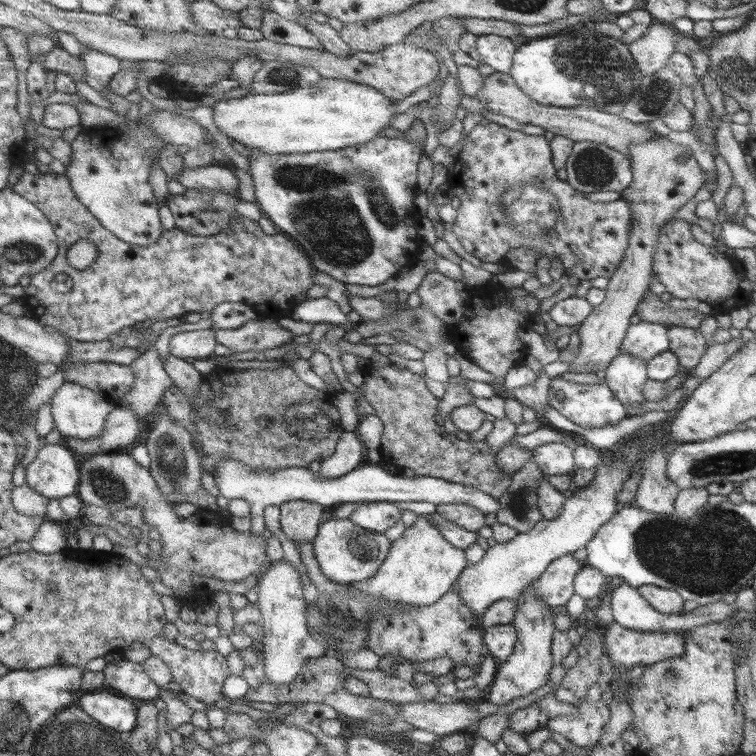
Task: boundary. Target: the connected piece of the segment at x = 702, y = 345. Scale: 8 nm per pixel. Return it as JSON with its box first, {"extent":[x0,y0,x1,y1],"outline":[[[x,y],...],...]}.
{"extent":[668,326,710,368],"outline":[[[670,326],[668,329],[669,351],[681,360],[684,368],[695,367],[710,346],[703,334],[699,329],[678,326]]]}

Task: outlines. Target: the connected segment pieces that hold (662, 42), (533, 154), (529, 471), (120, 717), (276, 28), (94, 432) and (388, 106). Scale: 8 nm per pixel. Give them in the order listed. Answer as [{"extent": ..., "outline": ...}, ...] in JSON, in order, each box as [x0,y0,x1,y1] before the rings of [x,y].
[{"extent":[629,22,680,77],"outline":[[[652,22],[648,32],[629,45],[629,52],[642,77],[654,75],[665,68],[669,58],[676,52],[674,45],[679,39],[680,32],[672,26],[662,22]]]},{"extent":[448,119,633,282],"outline":[[[486,119],[480,120],[470,132],[454,168],[450,170],[448,184],[452,189],[451,194],[461,201],[451,230],[464,250],[482,262],[498,263],[509,250],[526,245],[534,248],[538,256],[546,254],[551,260],[559,257],[565,270],[573,272],[580,282],[598,276],[612,278],[629,248],[633,220],[630,204],[622,199],[593,203],[567,181],[562,181],[562,184],[556,182],[552,159],[550,144],[544,135],[530,136],[518,130],[508,130]]]},{"extent":[496,456,548,533],"outline":[[[533,456],[512,475],[513,480],[509,490],[498,498],[501,502],[501,511],[496,514],[496,520],[515,528],[518,533],[524,533],[544,519],[538,508],[535,490],[539,482],[548,477],[536,466]]]},{"extent":[78,692,136,736],"outline":[[[108,692],[86,693],[78,706],[106,729],[118,731],[128,736],[135,729],[136,706],[132,699],[112,696]]]},{"extent":[259,10,325,51],"outline":[[[273,10],[264,13],[259,29],[264,39],[278,44],[288,44],[318,51],[325,50],[320,40],[306,26],[293,20],[286,20]]]},{"extent":[51,383,116,440],"outline":[[[65,383],[54,393],[51,398],[51,413],[54,418],[56,430],[60,431],[62,437],[69,436],[78,440],[90,440],[98,438],[105,430],[107,419],[116,405],[107,400],[101,392],[94,392],[93,389],[84,385]]]},{"extent":[212,78,396,155],"outline":[[[338,78],[322,79],[310,88],[297,88],[282,94],[250,94],[243,98],[226,102],[219,101],[212,109],[216,127],[227,136],[229,141],[242,144],[251,150],[262,149],[265,153],[285,155],[307,152],[326,152],[366,145],[378,138],[390,121],[396,116],[395,102],[370,86],[356,84],[350,80]]]}]

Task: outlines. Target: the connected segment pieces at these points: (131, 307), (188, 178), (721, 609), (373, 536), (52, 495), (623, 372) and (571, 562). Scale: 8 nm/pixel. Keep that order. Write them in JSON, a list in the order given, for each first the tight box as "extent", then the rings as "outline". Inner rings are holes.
[{"extent":[13,171,314,342],"outline":[[[27,171],[20,177],[20,181],[13,186],[13,190],[26,200],[38,204],[41,212],[50,216],[50,224],[58,228],[57,243],[62,244],[62,254],[58,260],[50,264],[50,268],[43,268],[30,276],[30,284],[24,287],[23,304],[29,314],[42,326],[54,327],[66,334],[72,340],[78,342],[109,341],[111,336],[117,335],[123,328],[134,326],[147,318],[167,320],[170,318],[181,318],[192,312],[211,311],[220,303],[227,300],[232,302],[243,302],[258,311],[260,317],[270,317],[275,321],[286,316],[298,305],[308,299],[308,290],[314,286],[311,272],[314,270],[309,263],[309,257],[299,248],[296,240],[286,236],[286,232],[276,230],[276,234],[270,235],[265,231],[268,226],[259,224],[252,219],[238,216],[231,220],[231,226],[216,233],[214,236],[194,236],[180,229],[164,230],[164,234],[154,244],[148,246],[136,246],[126,244],[121,238],[114,236],[109,229],[103,226],[89,209],[78,200],[73,191],[71,180],[66,174],[40,173],[34,175]],[[89,225],[92,231],[88,233],[84,226]],[[76,240],[88,240],[98,248],[96,260],[87,268],[78,270],[73,268],[66,259],[68,248]],[[56,274],[66,274],[72,278],[70,292],[59,293],[53,289],[50,282]]]},{"extent":[177,164,239,194],"outline":[[[212,164],[203,167],[188,168],[183,165],[182,170],[177,174],[177,181],[185,189],[210,190],[220,194],[234,194],[239,192],[238,179],[230,166]]]},{"extent":[610,584,736,634],"outline":[[[620,584],[616,586],[612,592],[612,598],[610,598],[610,604],[612,605],[612,611],[614,612],[614,621],[624,628],[634,630],[636,632],[679,632],[685,634],[693,628],[702,627],[706,625],[716,624],[720,620],[728,619],[735,614],[736,608],[734,605],[730,605],[720,600],[716,603],[706,605],[704,607],[698,607],[696,610],[688,613],[678,614],[660,614],[656,612],[650,604],[646,604],[646,600],[641,596],[641,593],[636,588],[628,584]]]},{"extent":[314,517,390,585],"outline":[[[326,517],[326,522],[321,522],[314,544],[314,557],[318,560],[318,567],[331,582],[344,585],[366,582],[377,575],[378,568],[384,563],[390,552],[390,540],[384,533],[376,533],[370,529],[362,528],[350,518]]]},{"extent":[25,445,81,500],"outline":[[[44,445],[25,469],[25,483],[48,500],[76,494],[81,473],[74,454],[64,446]]]},{"extent":[601,353,648,406],"outline":[[[620,353],[601,374],[623,405],[636,406],[638,402],[646,401],[641,393],[648,380],[645,360],[630,353]]]},{"extent":[534,553,583,607],"outline":[[[570,553],[554,560],[534,582],[538,599],[548,607],[565,606],[575,594],[574,580],[583,566]]]}]

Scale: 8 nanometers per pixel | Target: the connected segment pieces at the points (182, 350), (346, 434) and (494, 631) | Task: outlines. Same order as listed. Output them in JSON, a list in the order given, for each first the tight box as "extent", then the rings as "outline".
[{"extent":[170,329,217,360],"outline":[[[213,329],[178,332],[170,340],[170,355],[176,358],[195,358],[198,360],[213,357],[217,348],[217,338]]]},{"extent":[317,431,362,478],"outline":[[[342,431],[338,439],[337,451],[321,462],[317,478],[340,478],[362,462],[362,441],[356,431]]]},{"extent":[483,623,518,665],"outline":[[[512,623],[492,626],[483,631],[483,641],[498,665],[506,662],[516,650],[517,639],[518,632]]]}]

